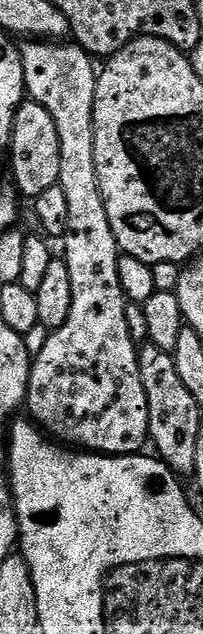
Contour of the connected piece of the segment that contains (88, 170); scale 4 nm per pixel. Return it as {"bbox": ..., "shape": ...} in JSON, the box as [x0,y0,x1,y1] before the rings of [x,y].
{"bbox":[21,41,151,455],"shape":[[[27,41],[22,44],[21,54],[23,57],[23,72],[27,82],[26,94],[30,102],[40,103],[53,117],[53,125],[57,125],[57,141],[61,141],[61,173],[57,186],[65,189],[65,198],[69,200],[69,225],[67,234],[61,240],[62,258],[66,259],[69,265],[69,278],[73,280],[73,309],[69,311],[69,321],[61,325],[61,329],[50,332],[40,349],[39,355],[34,356],[31,365],[31,376],[29,377],[29,389],[27,390],[26,410],[30,418],[48,436],[54,437],[60,444],[70,445],[75,449],[82,449],[88,453],[96,455],[138,455],[144,450],[143,446],[148,446],[151,430],[149,429],[149,409],[147,408],[147,398],[145,397],[145,385],[141,385],[141,373],[139,372],[139,353],[133,337],[129,337],[129,321],[125,317],[125,309],[128,305],[128,298],[121,289],[121,277],[117,273],[120,250],[119,242],[113,237],[113,229],[109,225],[109,217],[105,213],[105,201],[97,181],[97,165],[95,164],[95,154],[93,145],[95,144],[95,81],[97,78],[97,67],[94,67],[92,56],[88,55],[82,47],[72,45],[63,41]]]}

